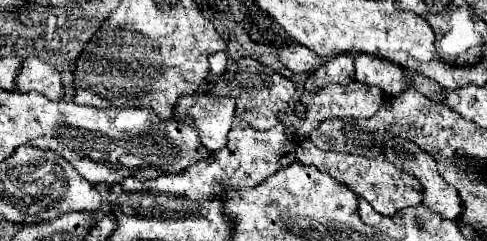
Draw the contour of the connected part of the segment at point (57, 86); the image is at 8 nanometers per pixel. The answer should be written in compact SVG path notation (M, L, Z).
M28 58L24 60L24 68L20 72L20 76L16 78L16 88L20 92L40 92L50 100L60 100L64 98L64 82L62 82L62 74L38 60L38 58Z

